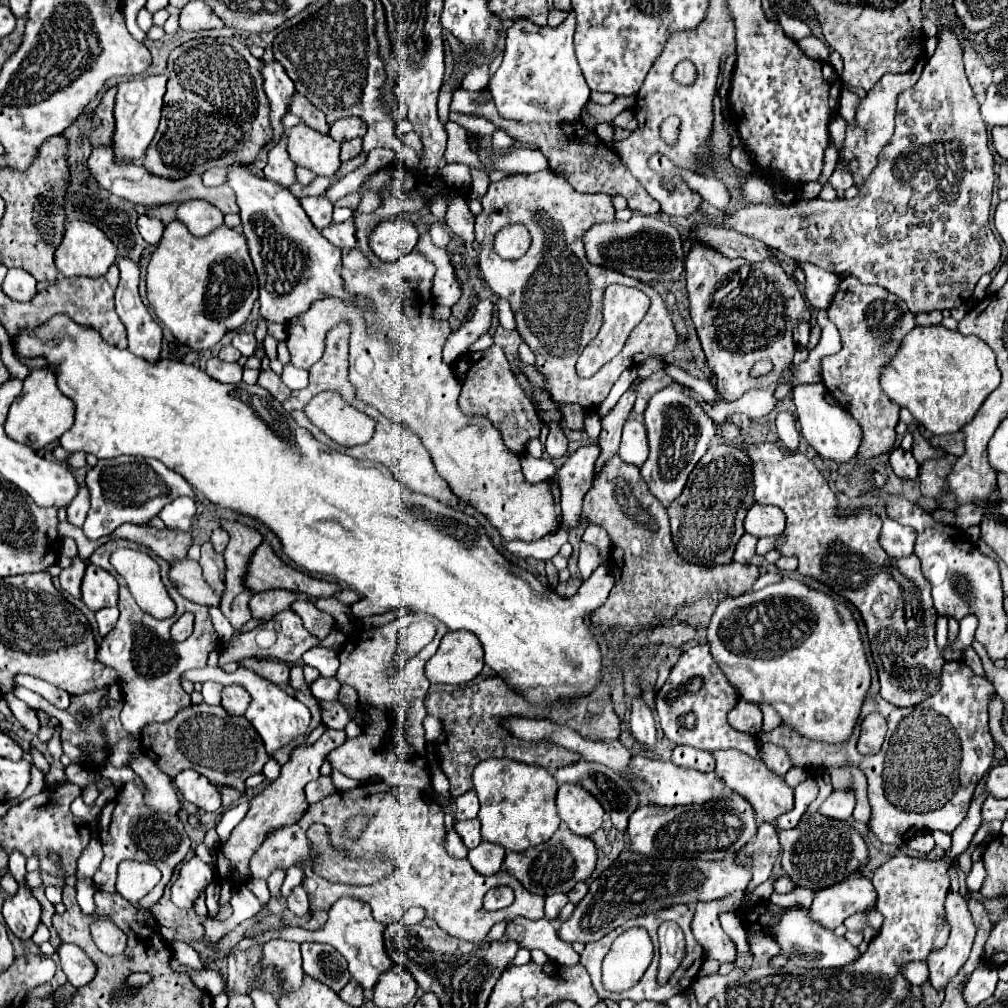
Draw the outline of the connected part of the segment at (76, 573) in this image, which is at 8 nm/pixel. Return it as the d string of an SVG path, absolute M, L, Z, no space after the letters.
M76 556L72 560L72 566L62 570L62 574L60 574L60 586L74 598L80 598L80 584L84 578L84 570L86 570L86 564Z

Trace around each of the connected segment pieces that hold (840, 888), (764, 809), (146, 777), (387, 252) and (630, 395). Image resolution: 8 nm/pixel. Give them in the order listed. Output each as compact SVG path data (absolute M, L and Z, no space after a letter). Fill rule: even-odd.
M858 870L844 878L842 882L822 888L810 906L810 916L828 930L834 930L848 916L862 910L872 910L874 906L876 906L874 886L870 878L866 878Z
M714 750L712 756L716 760L716 774L722 776L722 780L730 788L734 788L738 794L742 794L754 806L754 810L758 812L760 818L770 822L770 820L776 820L776 816L780 816L782 812L792 810L792 806L794 806L792 788L784 782L782 776L776 776L774 772L770 772L764 762L758 762L758 760L742 754L740 750Z
M138 756L136 760L132 760L130 768L144 780L144 784L148 786L148 794L146 794L146 804L162 814L170 814L170 816L178 816L182 810L182 804L176 796L176 790L172 788L170 778L158 770L158 766L148 758L148 756Z
M406 218L384 220L370 234L370 248L380 260L394 262L400 256L410 254L416 248L418 238L420 234L410 220Z
M626 390L622 394L622 398L618 400L618 404L614 406L614 410L602 418L602 434L598 440L600 446L600 456L596 460L596 468L594 468L594 476L600 474L600 470L604 468L604 464L616 456L618 452L618 444L620 444L620 432L622 432L622 424L626 422L626 418L630 416L634 406L634 392Z

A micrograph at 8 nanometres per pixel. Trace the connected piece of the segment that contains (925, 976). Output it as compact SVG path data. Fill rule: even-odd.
M924 962L906 964L904 972L906 972L906 978L912 982L912 986L922 986L922 984L930 982L930 970L928 970L928 966Z

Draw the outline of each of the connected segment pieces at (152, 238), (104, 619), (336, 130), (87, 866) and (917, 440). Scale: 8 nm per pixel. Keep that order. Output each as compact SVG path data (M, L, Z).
M140 216L138 218L138 230L148 244L158 244L162 238L162 232L164 232L164 224L160 222L160 218Z
M118 608L98 610L98 612L96 612L96 620L98 620L98 630L100 630L100 634L106 636L106 634L114 628L114 624L116 624L116 620L118 620Z
M348 116L342 120L336 120L330 126L330 136L334 136L334 140L338 142L346 142L352 140L356 136L364 136L366 134L366 122L358 116Z
M92 838L92 842L86 848L86 854L82 854L78 860L78 874L76 876L82 880L92 878L100 866L100 862L102 862L102 846L100 846L98 838Z
M914 428L914 446L912 446L912 454L914 454L914 458L922 464L924 460L928 460L928 458L934 458L934 456L942 456L944 452L942 450L938 450L938 448L932 448L922 436L920 436L920 432L918 432L918 428Z

